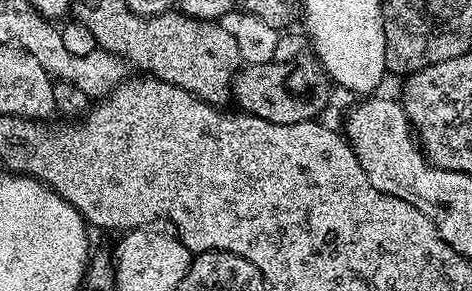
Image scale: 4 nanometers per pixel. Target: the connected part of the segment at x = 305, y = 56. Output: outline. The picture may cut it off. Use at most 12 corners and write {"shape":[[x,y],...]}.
{"shape":[[315,54],[241,66],[239,110],[262,121],[315,120],[330,80]]}

